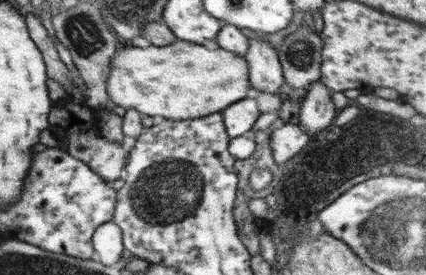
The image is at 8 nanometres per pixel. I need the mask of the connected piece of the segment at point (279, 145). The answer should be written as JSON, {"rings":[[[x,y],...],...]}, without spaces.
{"rings":[[[278,122],[271,130],[271,148],[278,165],[286,163],[309,142],[309,135],[299,125]]]}

